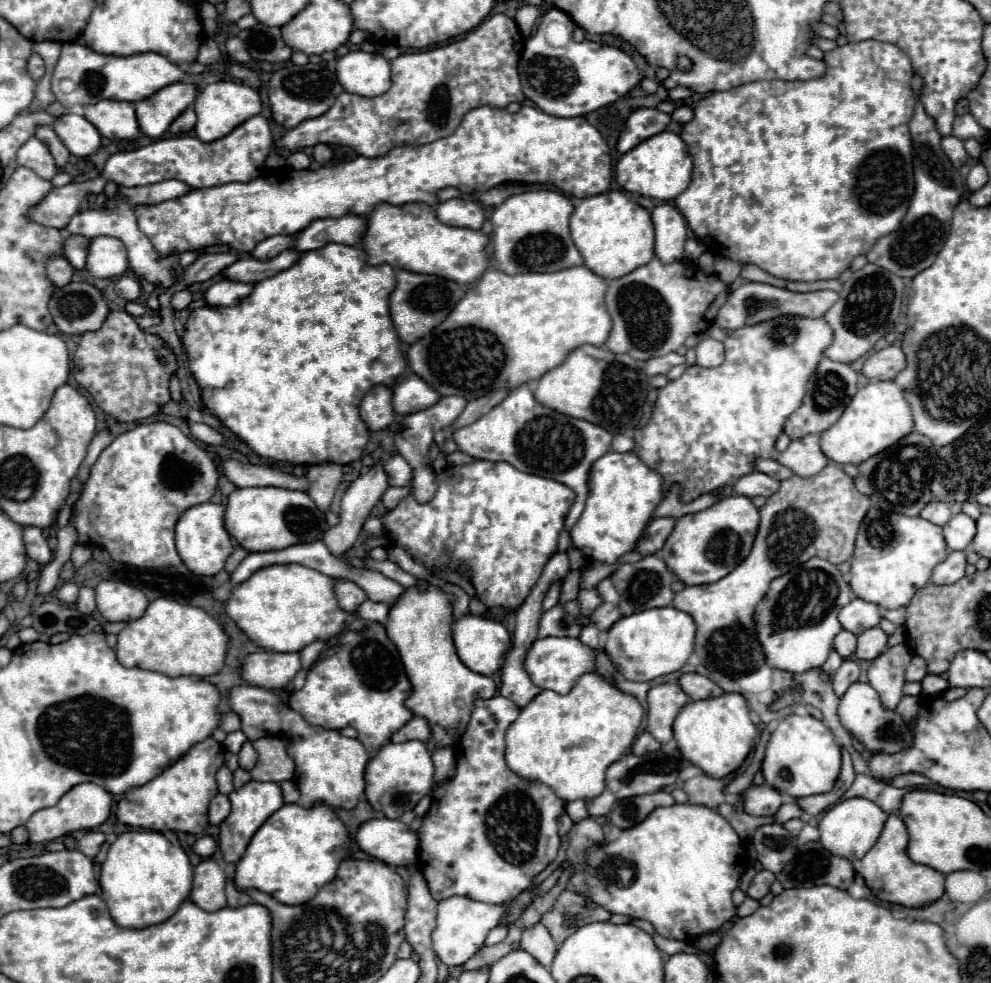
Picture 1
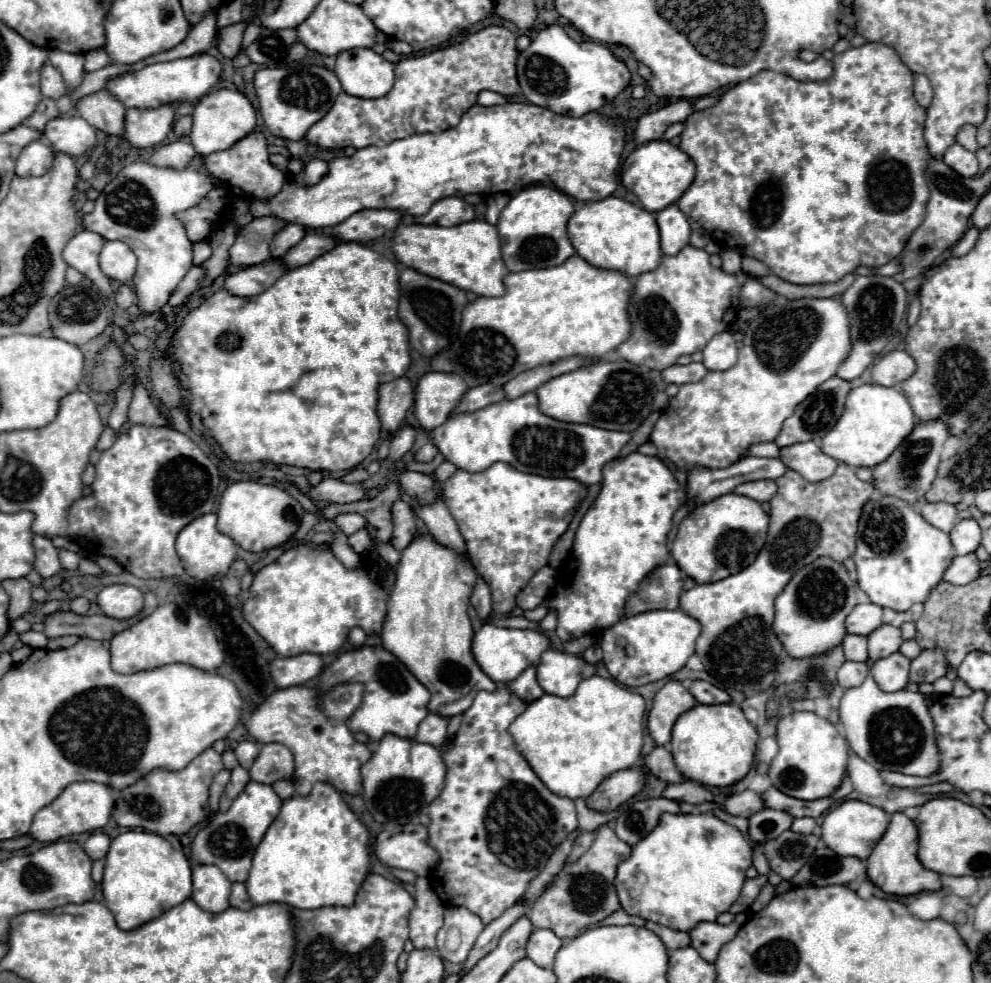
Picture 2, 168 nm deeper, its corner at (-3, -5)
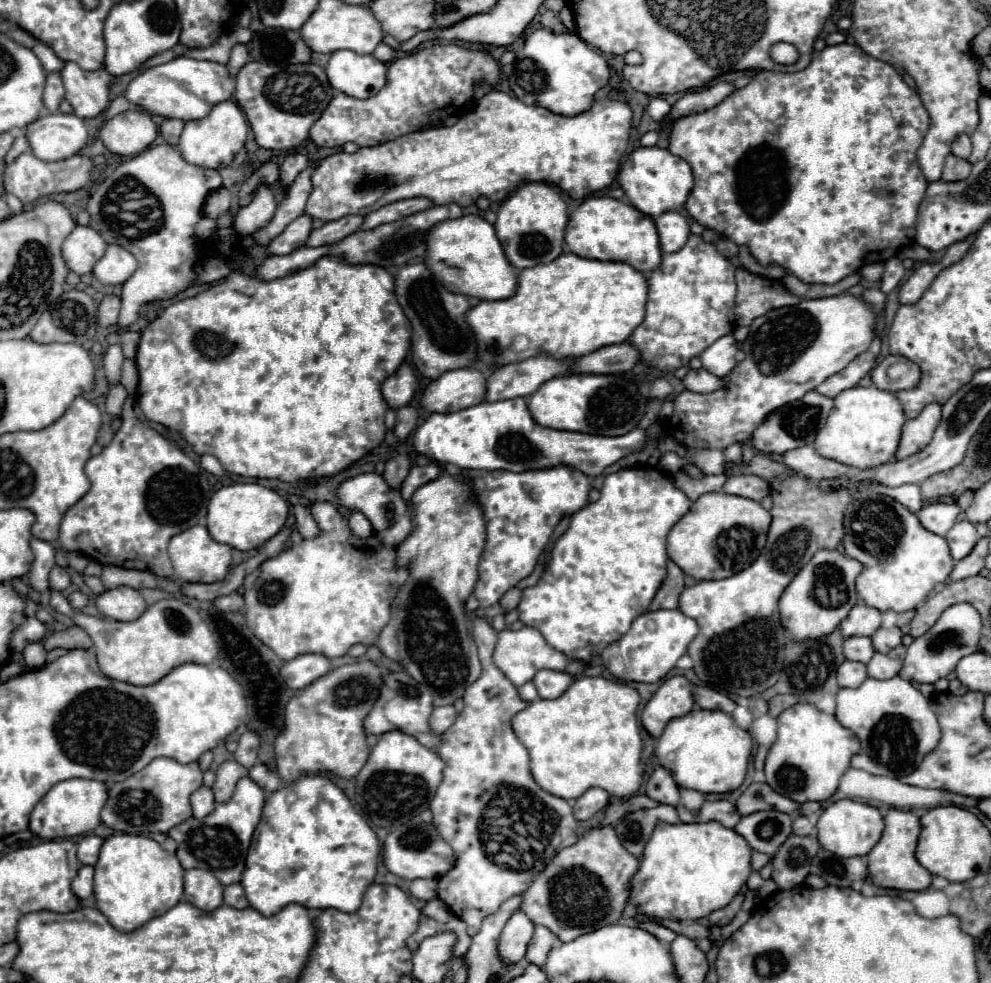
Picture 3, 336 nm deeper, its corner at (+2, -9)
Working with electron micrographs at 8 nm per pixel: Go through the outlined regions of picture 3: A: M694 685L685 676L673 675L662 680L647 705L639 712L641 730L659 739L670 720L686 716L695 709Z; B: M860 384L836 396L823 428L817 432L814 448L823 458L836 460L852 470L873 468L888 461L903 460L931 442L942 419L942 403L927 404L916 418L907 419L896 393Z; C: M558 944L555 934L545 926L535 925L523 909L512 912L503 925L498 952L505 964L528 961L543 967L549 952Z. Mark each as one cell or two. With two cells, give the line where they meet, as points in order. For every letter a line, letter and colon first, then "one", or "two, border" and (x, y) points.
A: one
B: two, border (907, 419), (902, 425), (895, 458)
C: two, border (536, 925), (525, 950), (525, 959)

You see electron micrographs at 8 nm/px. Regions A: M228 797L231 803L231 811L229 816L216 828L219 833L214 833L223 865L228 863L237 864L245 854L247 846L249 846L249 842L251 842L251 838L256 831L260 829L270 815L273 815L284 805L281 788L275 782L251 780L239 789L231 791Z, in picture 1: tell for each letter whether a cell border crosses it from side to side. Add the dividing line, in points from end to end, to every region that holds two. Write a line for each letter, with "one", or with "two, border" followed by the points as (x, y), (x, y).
A: one

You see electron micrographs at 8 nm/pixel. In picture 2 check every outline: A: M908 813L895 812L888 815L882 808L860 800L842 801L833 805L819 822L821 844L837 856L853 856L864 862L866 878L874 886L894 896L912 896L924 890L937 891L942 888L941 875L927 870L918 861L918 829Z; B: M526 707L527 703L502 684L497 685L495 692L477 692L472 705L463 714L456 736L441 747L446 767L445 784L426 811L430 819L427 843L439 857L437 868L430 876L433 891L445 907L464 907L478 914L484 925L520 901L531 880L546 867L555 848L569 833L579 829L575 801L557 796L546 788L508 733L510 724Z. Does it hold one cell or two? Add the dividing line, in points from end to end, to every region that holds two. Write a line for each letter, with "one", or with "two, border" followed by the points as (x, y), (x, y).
A: two, border (891, 815), (887, 828), (875, 843), (865, 861)
B: one

